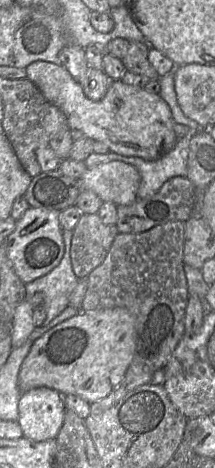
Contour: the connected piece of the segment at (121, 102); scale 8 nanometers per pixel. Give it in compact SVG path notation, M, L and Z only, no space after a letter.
M35 61L25 70L27 79L65 114L70 129L82 131L85 137L105 144L116 154L153 161L171 151L179 139L174 131L176 122L170 107L158 94L128 85L122 80L113 80L104 98L92 101L61 64Z

